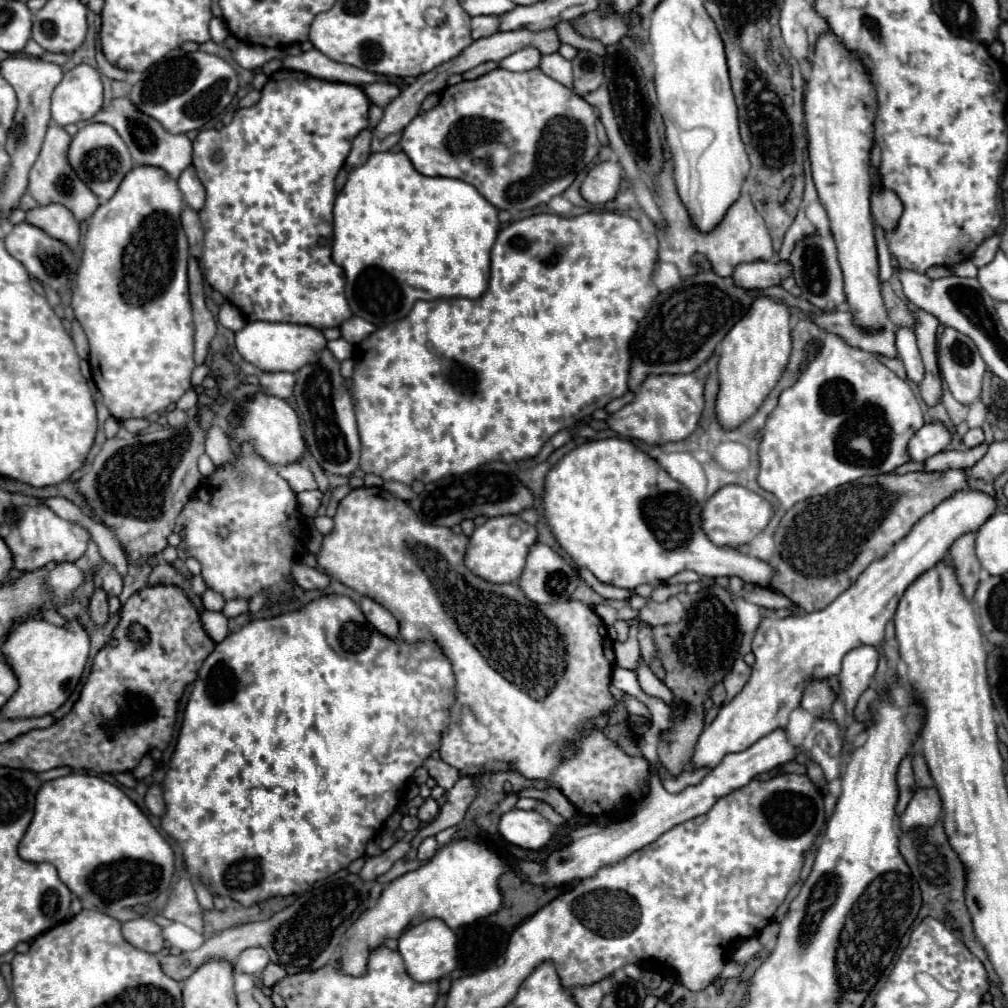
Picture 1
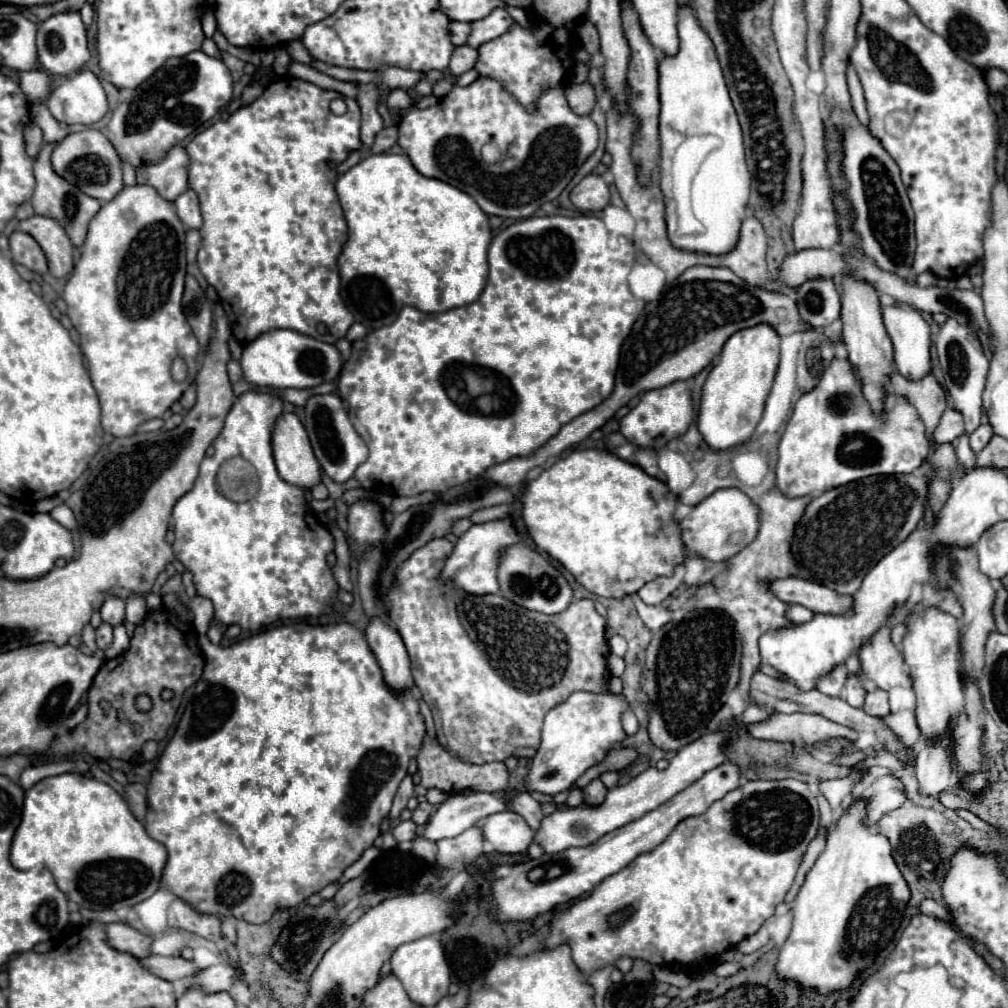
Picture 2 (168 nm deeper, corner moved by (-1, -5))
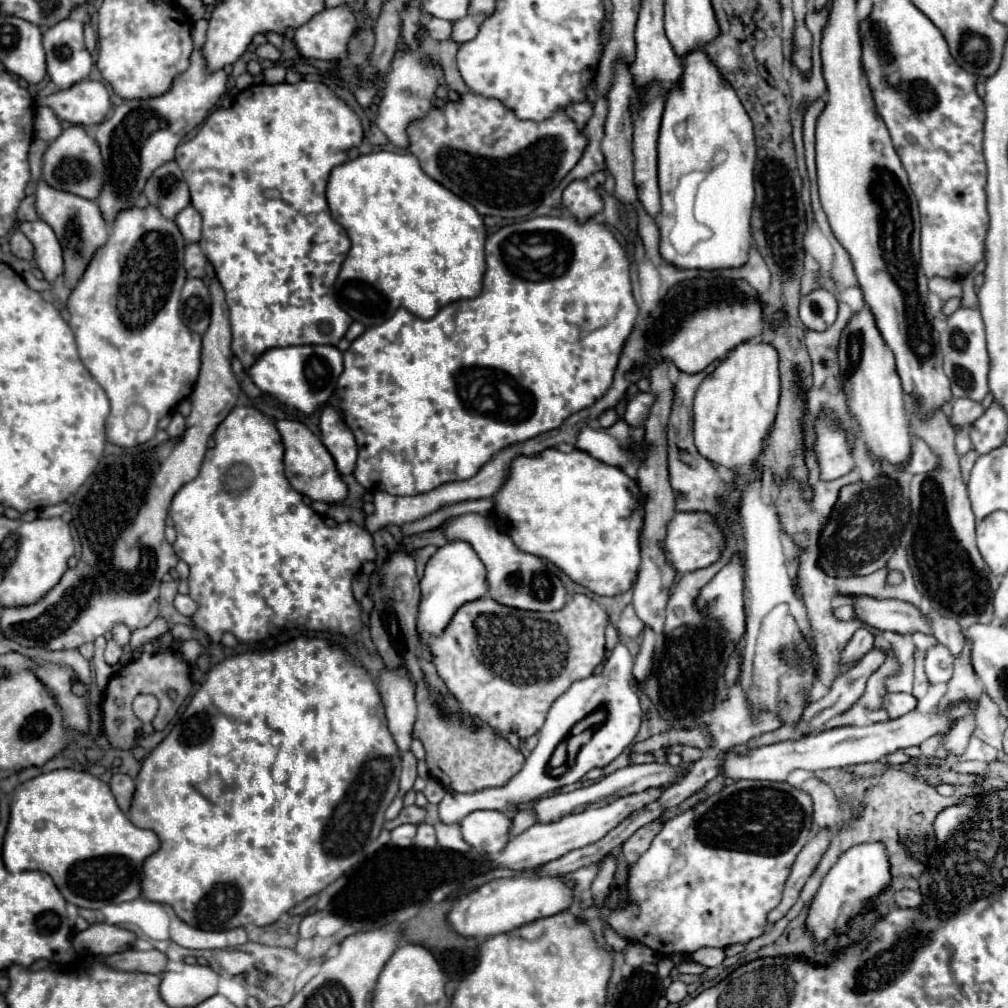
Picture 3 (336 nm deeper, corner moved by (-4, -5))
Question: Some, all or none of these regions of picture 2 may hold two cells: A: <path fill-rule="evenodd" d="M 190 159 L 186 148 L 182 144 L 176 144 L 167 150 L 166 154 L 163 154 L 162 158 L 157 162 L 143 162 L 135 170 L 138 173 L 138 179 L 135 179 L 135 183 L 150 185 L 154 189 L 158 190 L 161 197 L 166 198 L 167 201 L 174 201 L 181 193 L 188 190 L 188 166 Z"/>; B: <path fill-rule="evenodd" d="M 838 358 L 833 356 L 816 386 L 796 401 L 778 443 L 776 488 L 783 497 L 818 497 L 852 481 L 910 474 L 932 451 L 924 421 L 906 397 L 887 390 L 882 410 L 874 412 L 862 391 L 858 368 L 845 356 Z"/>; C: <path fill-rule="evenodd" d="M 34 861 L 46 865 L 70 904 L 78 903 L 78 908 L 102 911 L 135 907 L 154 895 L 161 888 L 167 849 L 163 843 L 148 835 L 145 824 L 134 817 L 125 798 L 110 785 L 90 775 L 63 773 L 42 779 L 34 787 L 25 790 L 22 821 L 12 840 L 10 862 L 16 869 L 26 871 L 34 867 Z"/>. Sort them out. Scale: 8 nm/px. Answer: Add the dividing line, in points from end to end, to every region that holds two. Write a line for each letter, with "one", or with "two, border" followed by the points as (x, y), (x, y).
A: one
B: one
C: one

